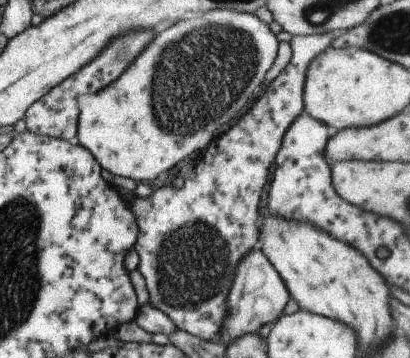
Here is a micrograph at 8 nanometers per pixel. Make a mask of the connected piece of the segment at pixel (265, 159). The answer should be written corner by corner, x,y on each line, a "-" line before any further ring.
325,33
322,35
294,35
290,41
290,46
292,48
292,59
284,70
271,82
270,86
267,88
265,94
255,101
248,111
244,114
241,119
230,127
227,132
220,134
215,137
209,144
200,151
200,156
197,158
198,163
194,166
194,169
184,178
183,186
177,188
172,184
166,185
154,185
153,192
150,196
145,198
137,197
135,202
130,205
132,213
135,215
138,224
138,237
136,243
134,244
134,249
139,255
139,264
136,268
141,272
141,276
145,278
147,285
147,290
149,291
150,304
155,308
164,312
169,319
173,321
175,327
179,330
187,331
192,335
197,335
205,341
219,342
220,340
220,329
222,328
222,323
226,318
226,313
228,312
228,293
231,290
231,283
234,279
237,267
239,263
249,254
254,248
257,248
258,242
260,240
259,229
257,226
257,210
259,210
259,198
263,194
263,188
267,184
267,178
269,178
269,168
273,166
275,162
277,153
282,145
282,140
284,134
287,132
291,123
296,121
296,118
303,112
304,109
304,84
306,79
306,72
310,62
314,60
315,57
319,56
324,50
333,46
337,33

